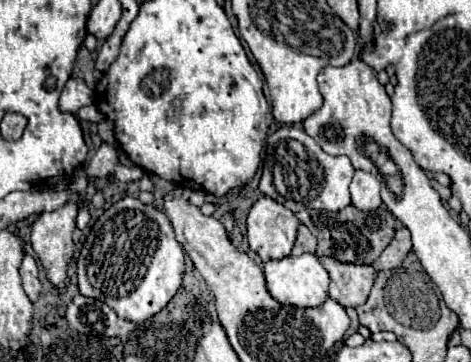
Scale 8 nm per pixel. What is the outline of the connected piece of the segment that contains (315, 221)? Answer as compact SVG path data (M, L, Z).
M348 206L346 210L340 210L340 212L302 210L296 216L318 238L316 256L318 258L332 256L338 262L352 262L352 264L368 264L370 266L382 254L382 250L390 244L390 240L394 238L394 232L396 232L396 218L390 214L390 210L386 206L382 206L382 212L380 210L370 212L370 222L368 222L368 214L360 212L354 206Z

